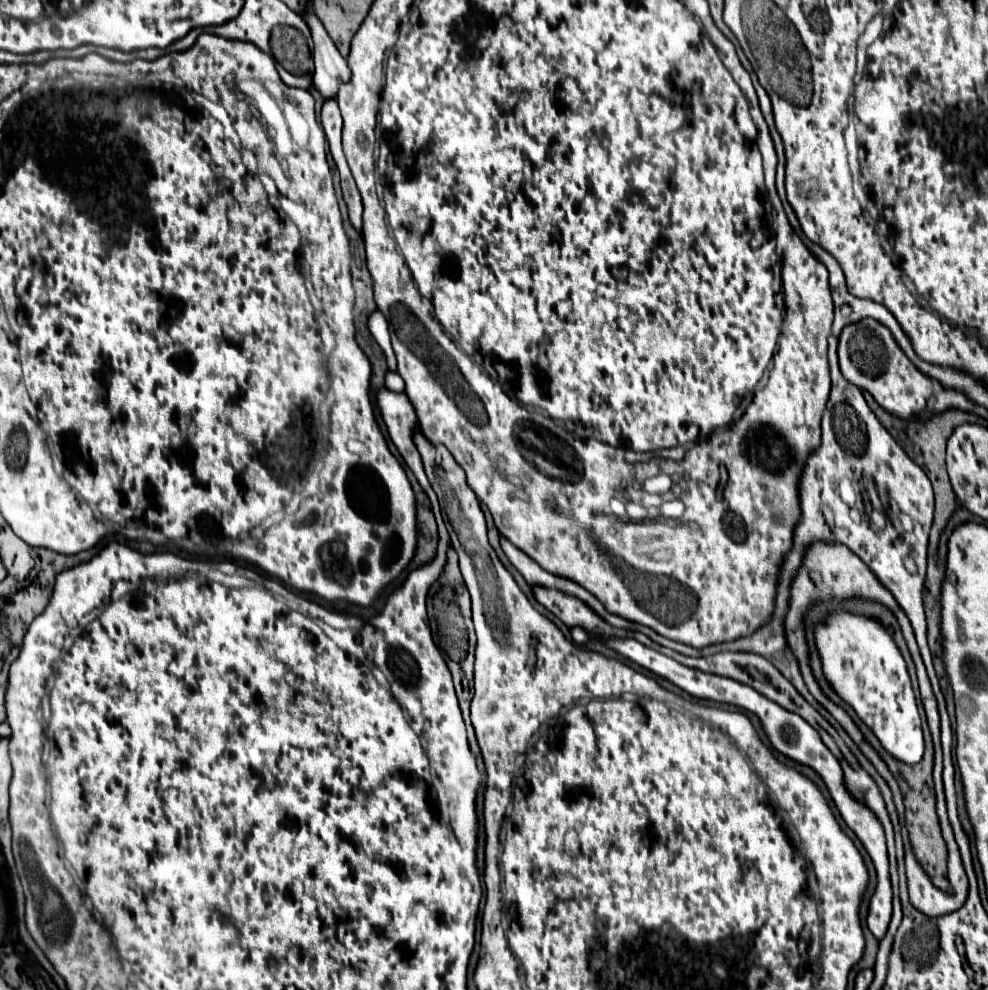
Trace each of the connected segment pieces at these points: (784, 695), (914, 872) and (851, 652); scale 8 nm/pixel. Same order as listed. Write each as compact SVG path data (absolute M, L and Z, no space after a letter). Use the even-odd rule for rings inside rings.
M665 647L663 653L665 653L667 657L673 657L675 661L679 661L679 663L683 663L683 665L689 665L689 667L695 667L695 669L699 669L699 671L707 671L707 673L731 677L731 679L735 679L735 681L739 681L739 683L747 683L749 687L753 687L755 691L767 695L771 701L779 703L781 707L789 709L789 711L795 711L795 713L797 713L797 711L801 711L801 709L813 709L813 707L799 695L799 691L793 687L793 683L791 683L789 679L785 679L785 677L781 675L781 671L779 671L775 665L771 665L771 661L763 659L761 655L755 655L755 653L717 653L717 655L711 655L711 657L699 657L699 659L695 659L695 657L685 657L685 655L681 655L681 653L677 653L677 651L671 651L671 649L667 649L667 647Z
M905 839L905 865L907 865L907 881L909 881L909 899L911 899L911 903L913 903L919 911L923 911L923 913L927 913L927 915L945 915L945 913L951 913L951 911L959 909L959 907L965 903L965 899L967 899L967 885L969 885L969 883L967 883L967 875L965 869L963 869L963 861L961 860L959 848L953 848L953 855L949 855L949 849L947 850L947 863L949 863L947 874L948 880L951 879L951 881L949 881L949 893L941 891L939 887L935 887L935 885L931 883L927 871L921 867L921 863L917 861L917 857L915 857L915 853L913 853L913 847L911 847L909 839Z
M835 613L825 625L815 629L817 647L823 659L823 671L835 691L857 711L857 715L873 729L883 747L903 763L919 763L923 757L921 717L915 705L905 661L887 633L877 621Z

